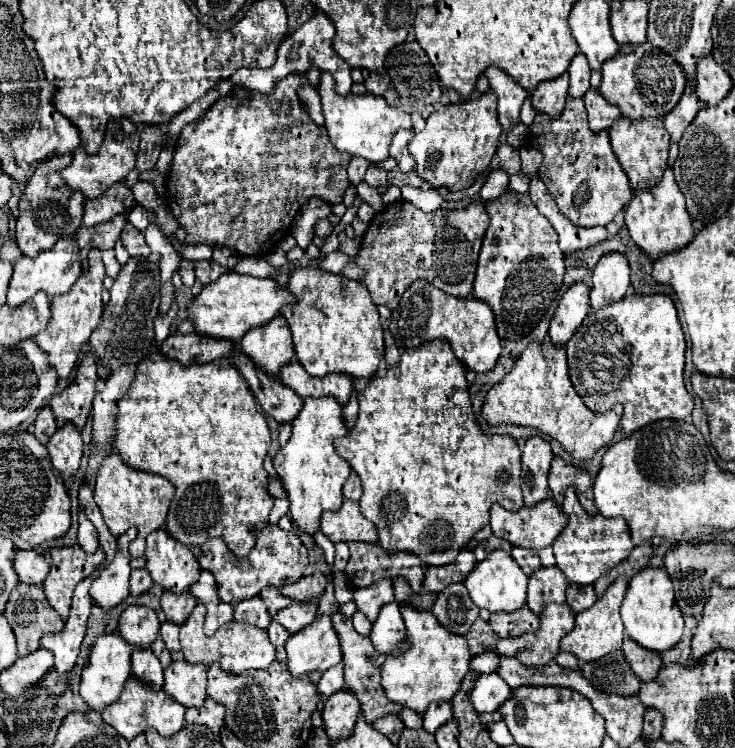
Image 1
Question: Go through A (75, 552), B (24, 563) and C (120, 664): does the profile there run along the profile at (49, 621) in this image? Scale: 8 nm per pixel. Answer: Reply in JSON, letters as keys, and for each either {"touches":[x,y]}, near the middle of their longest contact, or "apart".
{"A":{"touches":[50,604]},"B":{"touches":[30,583]},"C":"apart"}

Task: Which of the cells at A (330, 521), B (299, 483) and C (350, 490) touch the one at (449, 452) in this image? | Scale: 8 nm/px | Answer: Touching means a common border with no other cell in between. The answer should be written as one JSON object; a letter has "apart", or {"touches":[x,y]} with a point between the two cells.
{"A":{"touches":[369,520]},"B":{"touches":[338,454]},"C":{"touches":[360,481]}}

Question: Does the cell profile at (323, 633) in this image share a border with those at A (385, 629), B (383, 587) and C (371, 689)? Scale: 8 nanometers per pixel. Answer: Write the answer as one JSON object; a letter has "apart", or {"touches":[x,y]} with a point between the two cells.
{"A":"apart","B":"apart","C":{"touches":[338,637]}}

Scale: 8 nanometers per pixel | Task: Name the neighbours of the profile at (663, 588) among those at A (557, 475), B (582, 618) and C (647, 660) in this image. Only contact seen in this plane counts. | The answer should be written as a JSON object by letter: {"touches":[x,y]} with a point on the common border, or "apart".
{"A":"apart","B":{"touches":[619,609]},"C":{"touches":[642,645]}}

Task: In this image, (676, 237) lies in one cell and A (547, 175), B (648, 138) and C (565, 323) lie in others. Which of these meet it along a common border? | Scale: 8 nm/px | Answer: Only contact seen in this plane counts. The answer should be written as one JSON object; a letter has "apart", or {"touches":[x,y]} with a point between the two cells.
{"A":{"touches":[627,199]},"B":{"touches":[651,184]},"C":"apart"}

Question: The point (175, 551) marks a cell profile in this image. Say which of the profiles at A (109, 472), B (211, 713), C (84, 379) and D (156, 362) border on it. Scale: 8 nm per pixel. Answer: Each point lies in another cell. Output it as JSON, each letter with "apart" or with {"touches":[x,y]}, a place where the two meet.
{"A":{"touches":[148,535]},"B":"apart","C":"apart","D":{"touches":[175,537]}}

